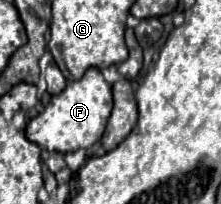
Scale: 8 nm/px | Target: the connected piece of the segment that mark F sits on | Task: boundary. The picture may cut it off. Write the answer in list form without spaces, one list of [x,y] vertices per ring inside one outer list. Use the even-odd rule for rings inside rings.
[[[89,69],[79,81],[73,81],[59,95],[51,97],[51,103],[45,107],[45,111],[31,119],[25,129],[25,135],[29,141],[37,143],[49,153],[69,153],[77,149],[87,149],[101,139],[111,109],[111,85],[103,79],[99,69]]]

